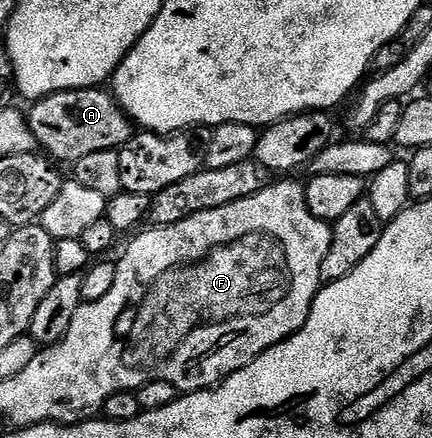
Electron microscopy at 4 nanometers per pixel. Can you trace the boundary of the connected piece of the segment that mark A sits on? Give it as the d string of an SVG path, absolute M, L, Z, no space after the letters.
M93 88L91 90L60 90L56 94L48 94L45 98L37 98L31 103L32 111L27 111L28 126L32 129L32 135L36 138L37 147L49 159L57 163L75 164L82 160L89 152L106 152L107 150L119 150L132 139L134 123L128 117L120 103L107 89Z

